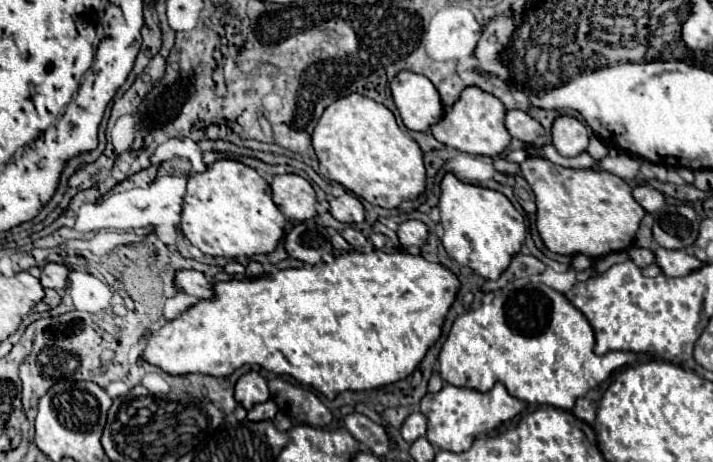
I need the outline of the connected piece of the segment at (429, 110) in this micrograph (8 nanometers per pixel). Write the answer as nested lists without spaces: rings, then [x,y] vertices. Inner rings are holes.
[[[399,73],[391,81],[393,101],[403,125],[411,131],[429,131],[443,117],[443,105],[433,83],[417,73]]]

